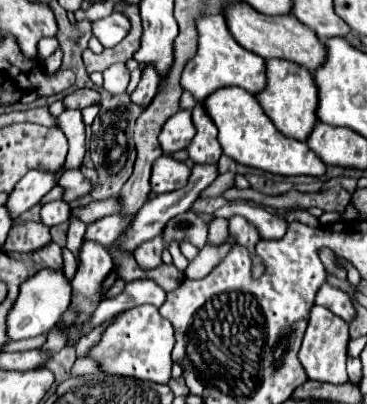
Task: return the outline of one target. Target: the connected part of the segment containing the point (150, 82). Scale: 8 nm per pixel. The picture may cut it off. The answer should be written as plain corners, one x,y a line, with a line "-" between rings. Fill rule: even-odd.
143,68
143,76
141,76
141,82
137,86
137,90
131,94
131,100
145,108
151,104
151,100
155,98
157,94
157,88
159,88
159,80
155,80
155,72
151,72
149,68

